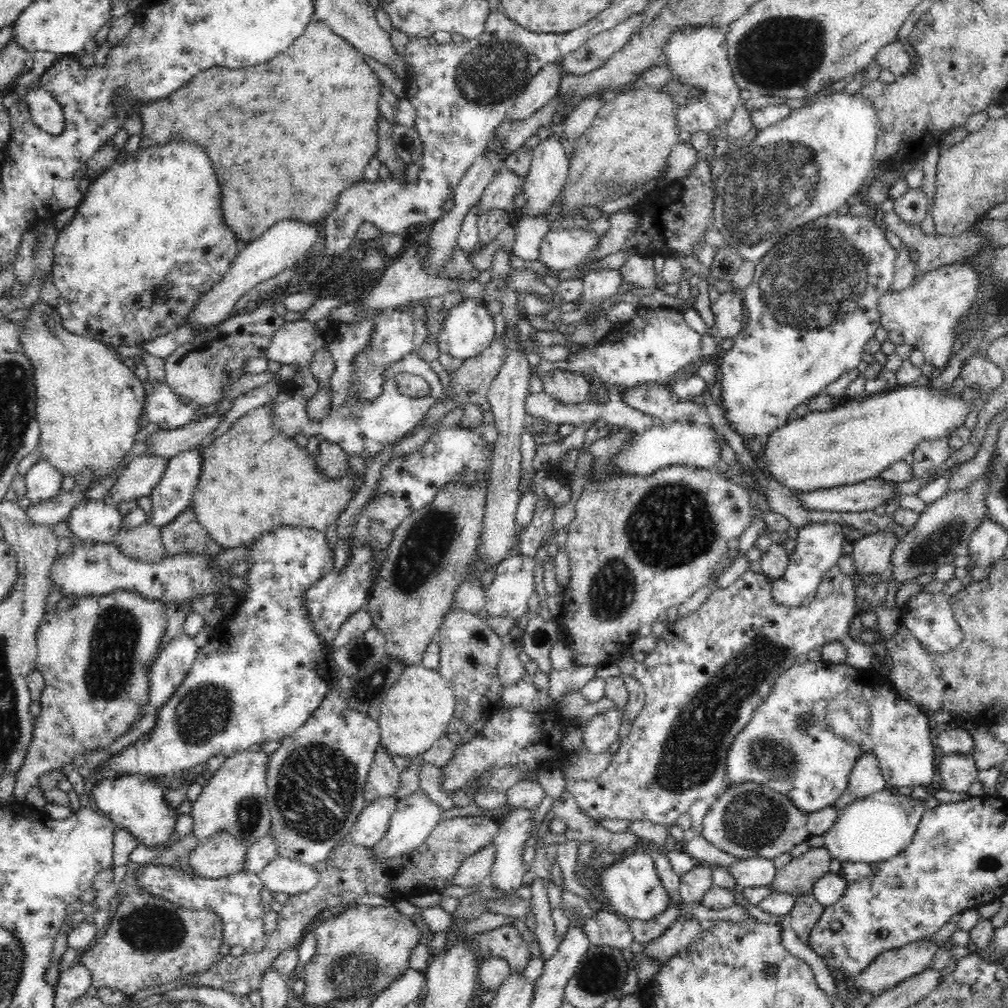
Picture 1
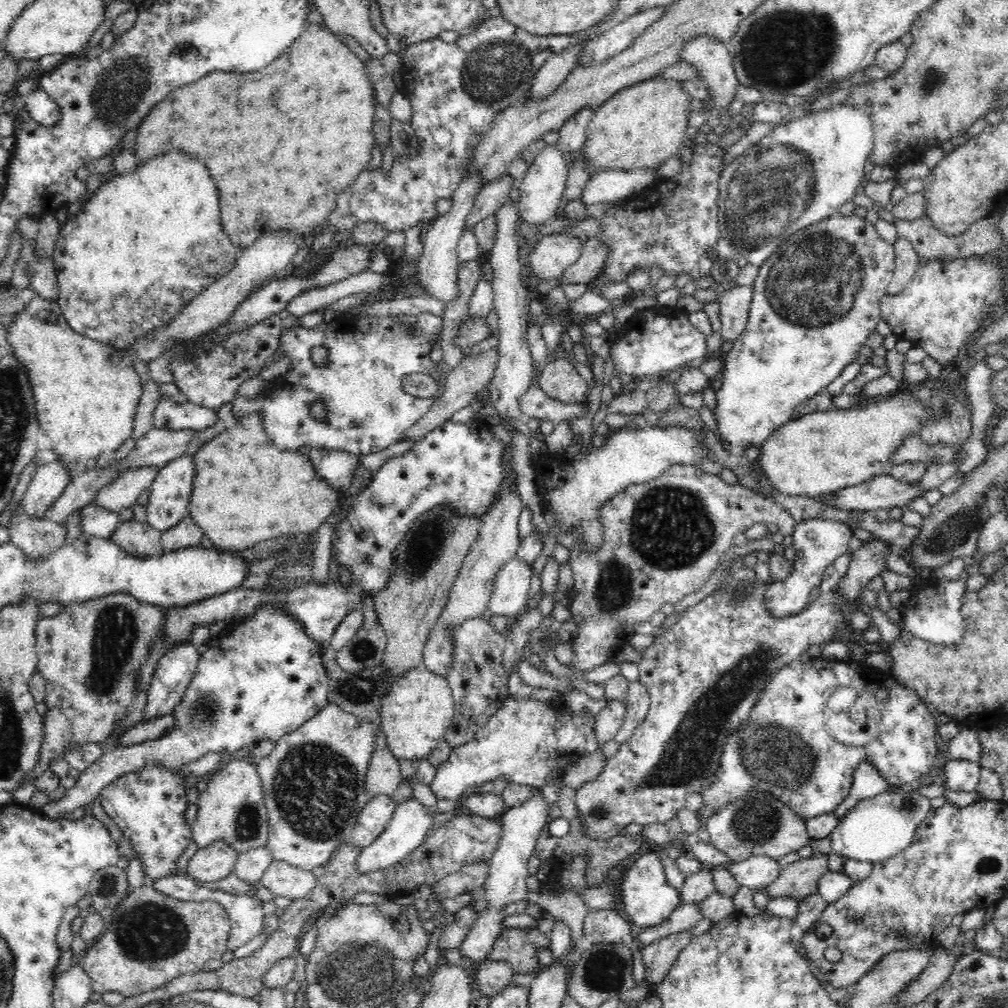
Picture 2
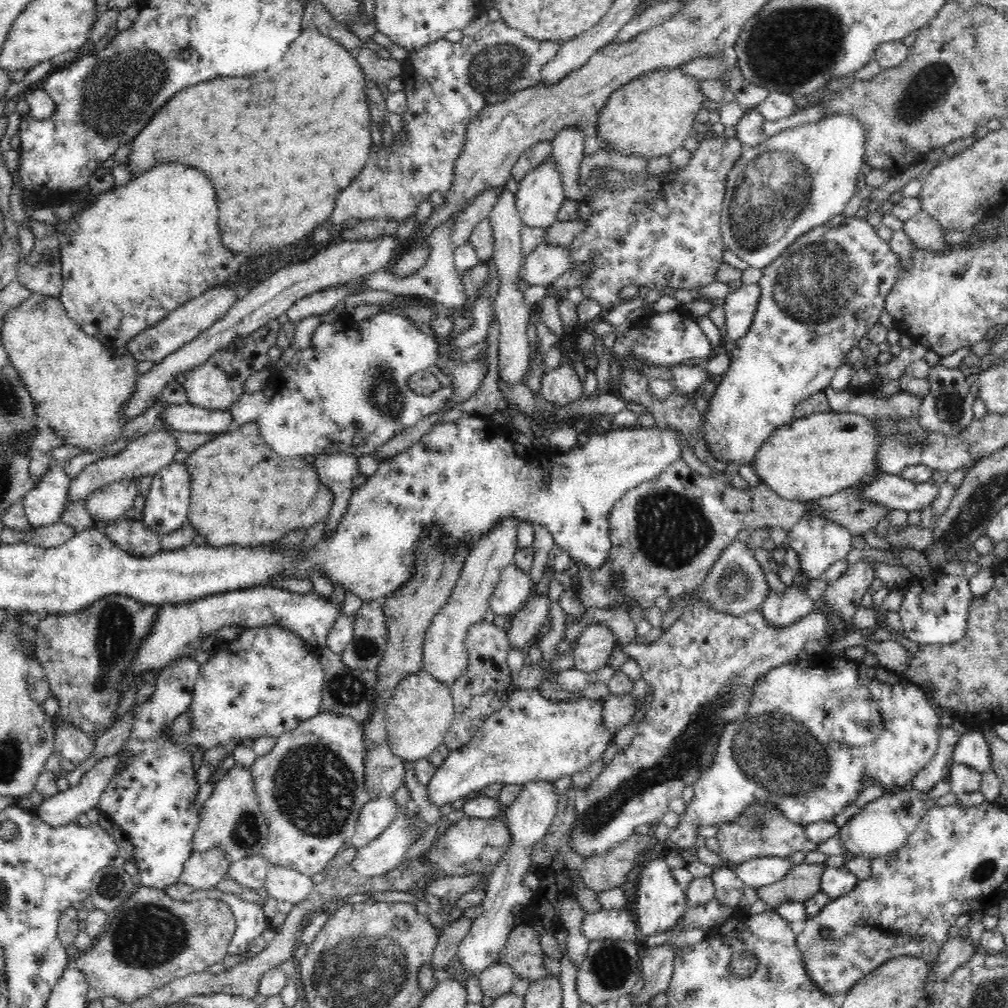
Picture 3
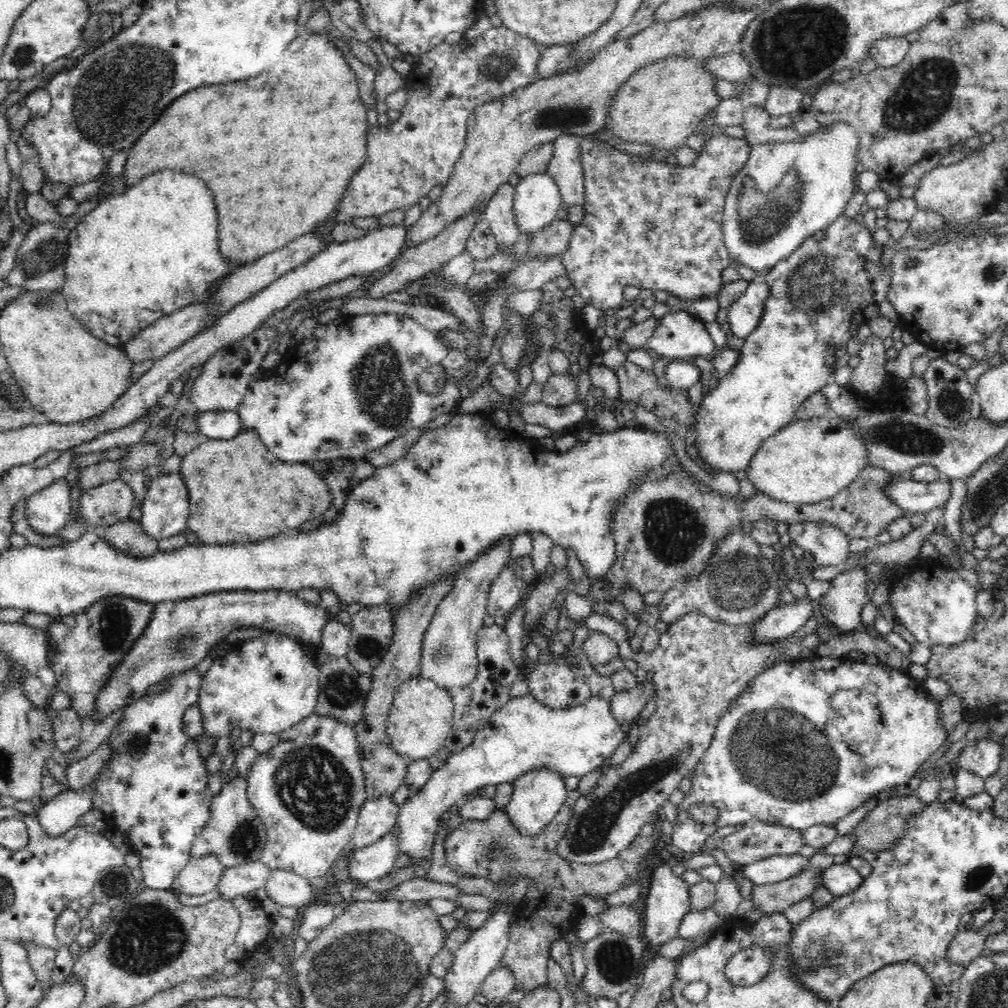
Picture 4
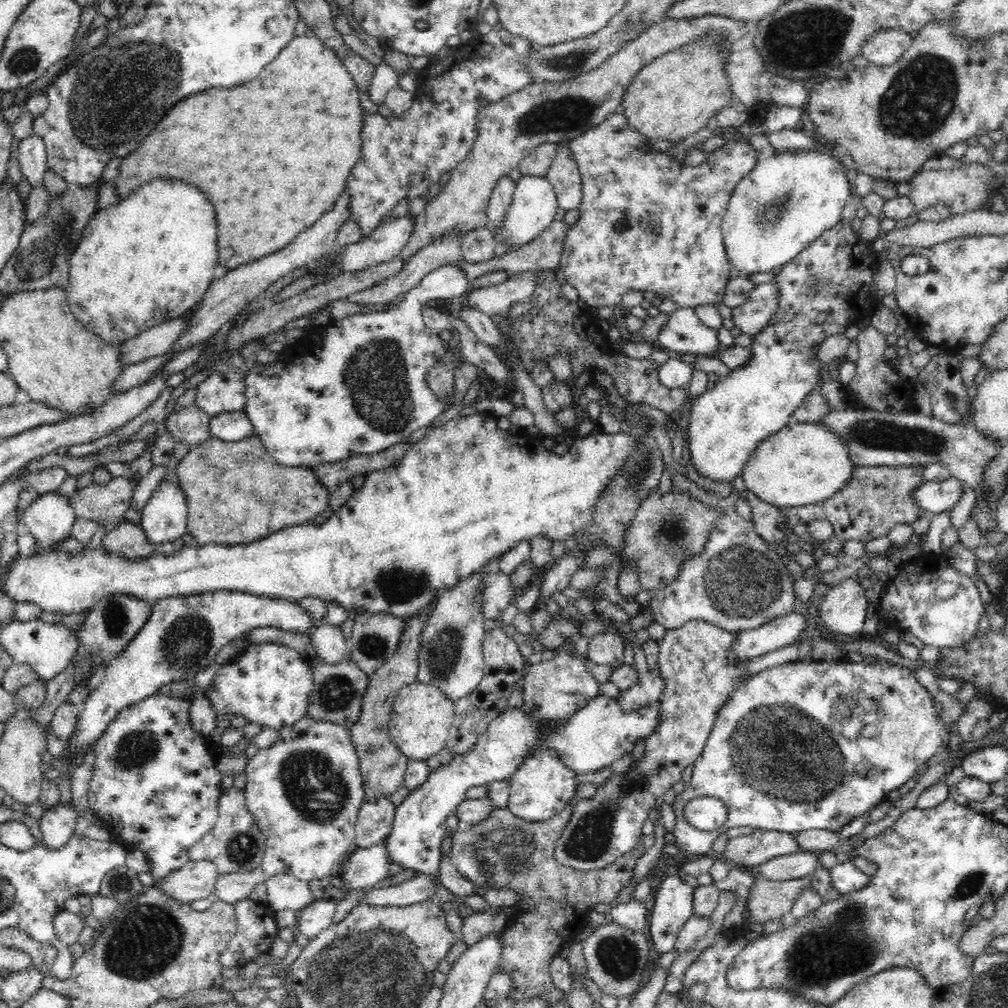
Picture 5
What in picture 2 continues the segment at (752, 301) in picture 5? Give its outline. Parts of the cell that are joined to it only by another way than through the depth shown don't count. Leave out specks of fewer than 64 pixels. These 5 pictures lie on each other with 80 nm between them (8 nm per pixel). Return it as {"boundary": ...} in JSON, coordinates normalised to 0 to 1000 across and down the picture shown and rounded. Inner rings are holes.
{"boundary":[[[727,284],[713,293],[715,337],[730,337],[738,329],[743,316],[748,284]]]}

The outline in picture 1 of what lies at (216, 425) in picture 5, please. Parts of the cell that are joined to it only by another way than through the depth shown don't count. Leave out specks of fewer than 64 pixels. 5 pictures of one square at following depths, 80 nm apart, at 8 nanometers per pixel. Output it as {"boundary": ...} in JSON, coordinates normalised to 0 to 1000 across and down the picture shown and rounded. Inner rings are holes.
{"boundary":[[[147,376],[142,380],[142,384],[146,417],[157,421],[159,426],[173,427],[204,413],[202,410],[196,410],[196,402],[181,401],[178,392],[167,380]]]}

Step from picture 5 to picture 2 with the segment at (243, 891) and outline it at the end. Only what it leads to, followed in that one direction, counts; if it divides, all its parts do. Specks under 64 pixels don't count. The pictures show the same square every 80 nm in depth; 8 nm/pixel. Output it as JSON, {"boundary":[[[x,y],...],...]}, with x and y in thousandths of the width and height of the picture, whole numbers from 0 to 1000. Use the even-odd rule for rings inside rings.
{"boundary":[[[265,838],[248,842],[236,849],[232,866],[245,877],[255,879],[270,854],[270,846],[268,846]]]}

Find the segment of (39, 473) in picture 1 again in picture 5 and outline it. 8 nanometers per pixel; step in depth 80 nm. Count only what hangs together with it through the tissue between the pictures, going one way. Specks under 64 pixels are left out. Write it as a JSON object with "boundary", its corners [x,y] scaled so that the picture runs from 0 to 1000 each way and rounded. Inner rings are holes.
{"boundary":[[[57,487],[39,490],[38,494],[33,496],[23,507],[20,517],[30,524],[38,547],[60,547],[56,545],[60,542],[60,538],[62,539],[64,534],[70,534],[70,524],[76,512],[71,505],[71,501],[69,501],[67,492],[63,492]]]}

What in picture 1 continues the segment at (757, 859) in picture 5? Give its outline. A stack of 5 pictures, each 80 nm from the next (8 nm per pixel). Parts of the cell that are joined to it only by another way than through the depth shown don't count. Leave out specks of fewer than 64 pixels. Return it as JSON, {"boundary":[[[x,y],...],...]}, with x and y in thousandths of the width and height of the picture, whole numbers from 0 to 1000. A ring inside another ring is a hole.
{"boundary":[[[747,775],[722,780],[720,785],[706,792],[704,804],[697,812],[695,829],[733,853],[748,850],[768,852],[778,845],[784,846],[805,828],[798,805],[762,778]]]}

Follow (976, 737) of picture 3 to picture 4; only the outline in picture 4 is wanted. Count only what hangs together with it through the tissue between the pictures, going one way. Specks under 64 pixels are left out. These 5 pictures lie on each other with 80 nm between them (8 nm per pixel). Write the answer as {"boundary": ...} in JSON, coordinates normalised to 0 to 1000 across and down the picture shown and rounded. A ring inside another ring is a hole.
{"boundary":[[[984,733],[968,734],[952,744],[945,760],[956,762],[976,773],[982,772],[990,766],[990,760],[994,756],[994,743]]]}

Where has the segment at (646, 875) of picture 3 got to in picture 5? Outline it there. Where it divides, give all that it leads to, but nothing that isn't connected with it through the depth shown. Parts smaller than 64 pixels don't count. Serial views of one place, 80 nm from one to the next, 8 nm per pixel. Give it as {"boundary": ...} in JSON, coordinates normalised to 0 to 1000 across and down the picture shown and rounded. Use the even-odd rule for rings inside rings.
{"boundary":[[[665,864],[658,871],[650,885],[645,917],[641,923],[654,946],[670,940],[675,922],[688,906],[688,880]]]}

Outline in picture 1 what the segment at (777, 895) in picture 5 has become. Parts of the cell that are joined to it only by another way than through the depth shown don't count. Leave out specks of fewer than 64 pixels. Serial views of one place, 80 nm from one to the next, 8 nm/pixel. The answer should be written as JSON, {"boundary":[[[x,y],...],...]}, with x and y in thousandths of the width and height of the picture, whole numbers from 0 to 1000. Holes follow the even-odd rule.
{"boundary":[[[818,840],[806,841],[772,862],[765,879],[768,884],[780,884],[789,890],[805,886],[809,874],[823,866],[823,853],[825,849]]]}

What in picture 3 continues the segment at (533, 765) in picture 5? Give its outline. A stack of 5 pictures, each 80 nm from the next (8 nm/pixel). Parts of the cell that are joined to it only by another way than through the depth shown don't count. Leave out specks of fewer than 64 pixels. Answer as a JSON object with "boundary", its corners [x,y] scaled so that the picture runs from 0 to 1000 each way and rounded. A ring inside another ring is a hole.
{"boundary":[[[535,775],[518,779],[516,790],[499,805],[502,817],[506,822],[508,835],[489,861],[487,869],[483,871],[483,880],[480,882],[481,890],[478,896],[480,904],[469,913],[467,922],[454,940],[453,948],[456,951],[459,963],[454,964],[448,960],[442,962],[444,968],[449,968],[455,976],[459,976],[461,979],[464,968],[474,969],[480,964],[481,960],[493,954],[494,945],[500,940],[508,922],[512,920],[510,918],[510,898],[512,896],[519,898],[527,896],[530,884],[521,879],[518,873],[520,873],[520,867],[524,865],[526,855],[528,855],[526,847],[528,847],[534,835],[537,835],[538,831],[544,826],[548,812],[552,808],[552,798],[556,796],[556,790],[552,788],[550,779],[548,779],[550,777]]]}

